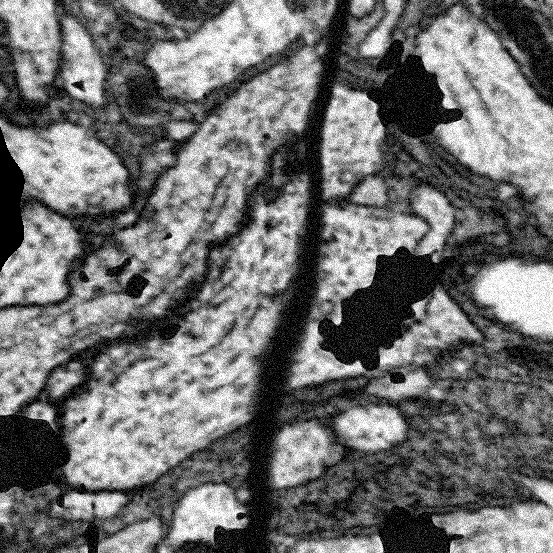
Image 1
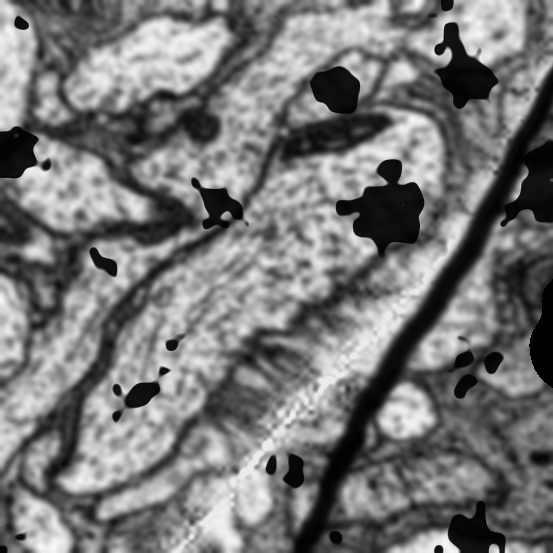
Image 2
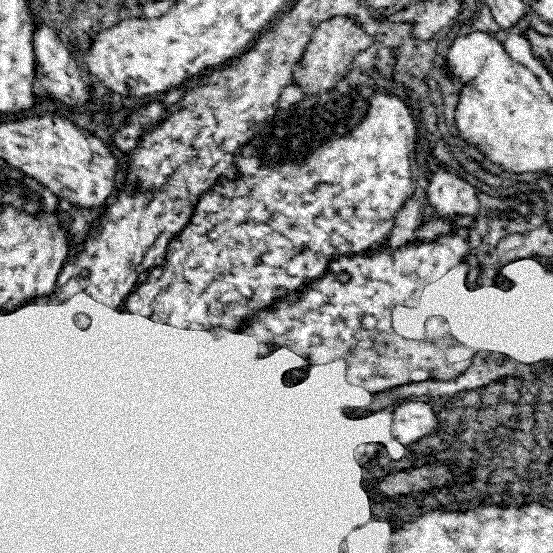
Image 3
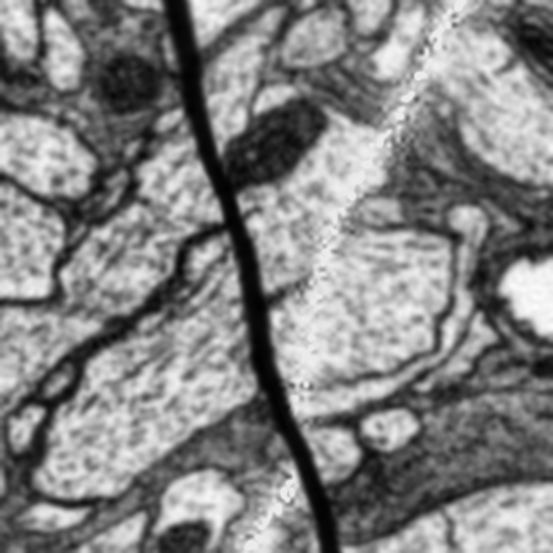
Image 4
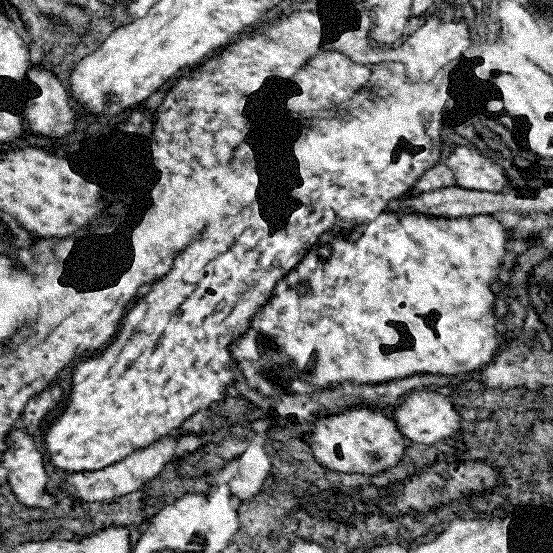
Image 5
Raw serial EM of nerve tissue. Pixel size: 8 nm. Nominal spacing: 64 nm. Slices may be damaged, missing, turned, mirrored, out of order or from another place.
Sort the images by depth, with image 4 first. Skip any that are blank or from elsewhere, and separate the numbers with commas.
4, 1, 3, 5, 2

